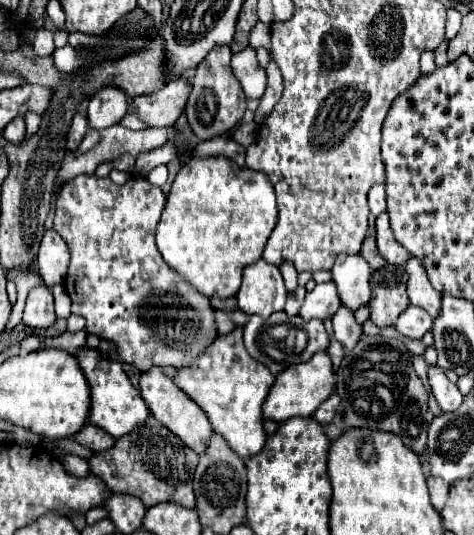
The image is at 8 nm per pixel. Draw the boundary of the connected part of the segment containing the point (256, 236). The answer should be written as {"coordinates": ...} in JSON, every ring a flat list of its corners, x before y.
{"coordinates":[[225,156,191,158,173,180,171,192,167,194,165,210,157,226,157,248,163,260,181,274,197,292,205,296,229,298,235,296,241,286,243,268,261,258,269,234,277,222,275,190,269,178,261,172,237,166]]}

